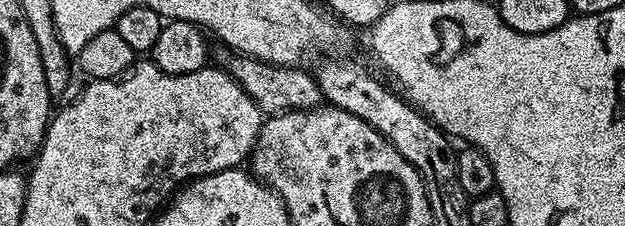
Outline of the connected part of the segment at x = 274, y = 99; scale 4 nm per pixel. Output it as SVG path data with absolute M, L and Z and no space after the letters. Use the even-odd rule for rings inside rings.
M225 47L219 50L217 64L244 87L252 103L256 103L263 115L292 113L295 109L316 109L323 104L318 78L313 72L305 73L305 68L296 65L273 65L255 57L232 55L231 50Z

